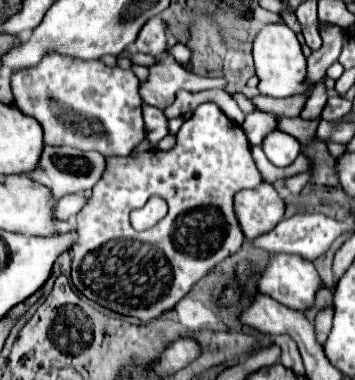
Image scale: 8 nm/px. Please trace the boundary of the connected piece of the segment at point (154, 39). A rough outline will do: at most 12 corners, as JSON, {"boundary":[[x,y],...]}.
{"boundary":[[151,18],[135,50],[159,58],[167,50],[167,24]]}

